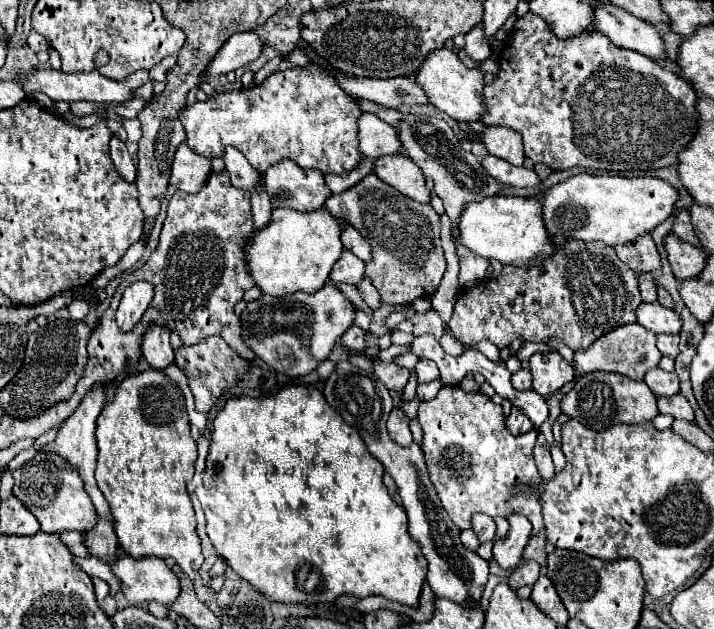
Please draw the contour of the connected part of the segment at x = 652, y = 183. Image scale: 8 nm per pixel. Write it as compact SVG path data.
M580 173L574 175L552 189L544 193L542 199L542 209L544 209L544 221L550 231L550 235L558 239L582 239L582 241L602 241L606 245L624 245L634 241L640 235L650 233L654 227L658 227L662 221L666 221L676 207L676 201L680 199L680 193L676 187L672 187L668 181L658 179L658 177L620 177L620 175L590 175L590 173Z

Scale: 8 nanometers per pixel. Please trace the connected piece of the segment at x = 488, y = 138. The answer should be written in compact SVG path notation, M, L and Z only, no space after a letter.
M488 127L482 133L482 141L484 141L488 153L492 153L512 165L524 165L524 143L522 143L522 137L514 129Z

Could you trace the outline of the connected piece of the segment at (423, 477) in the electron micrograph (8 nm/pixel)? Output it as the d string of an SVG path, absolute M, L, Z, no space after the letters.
M340 361L324 383L324 397L328 405L344 417L346 423L358 429L368 451L378 461L382 461L384 469L394 477L398 493L402 497L402 505L408 513L410 537L422 547L422 555L428 561L428 583L436 597L450 599L464 607L470 605L470 601L478 605L488 581L488 561L478 557L478 553L464 549L458 527L450 521L448 513L440 505L434 485L430 483L422 449L416 443L412 443L410 447L398 447L398 443L390 439L386 421L392 409L392 397L384 383L372 371L362 371L360 367L350 365L350 361Z

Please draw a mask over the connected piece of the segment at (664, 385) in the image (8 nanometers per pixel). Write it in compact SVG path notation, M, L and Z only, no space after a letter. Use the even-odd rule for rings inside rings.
M656 367L656 369L650 369L646 373L644 381L654 391L654 395L658 395L658 397L670 397L670 395L676 395L680 391L680 387L678 387L680 381L678 381L676 371L668 373L668 371Z

